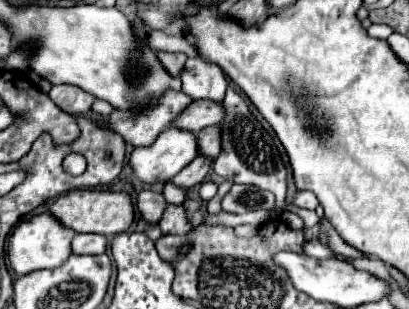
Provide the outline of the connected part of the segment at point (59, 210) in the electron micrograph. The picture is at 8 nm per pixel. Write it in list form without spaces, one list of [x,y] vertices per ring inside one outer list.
[[[80,188],[72,190],[68,194],[62,194],[56,198],[56,202],[50,206],[50,212],[60,218],[60,222],[74,232],[94,232],[94,234],[106,234],[114,236],[120,232],[126,232],[134,220],[134,206],[128,192],[112,192],[112,190],[90,190]]]

